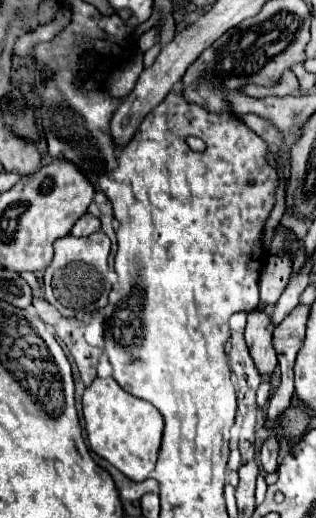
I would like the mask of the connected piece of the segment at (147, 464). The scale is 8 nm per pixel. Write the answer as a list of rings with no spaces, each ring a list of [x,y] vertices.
[[[96,378],[82,396],[86,434],[90,448],[116,466],[124,476],[134,482],[142,482],[150,478],[164,430],[162,414],[146,400],[140,400],[118,386],[114,378]]]

